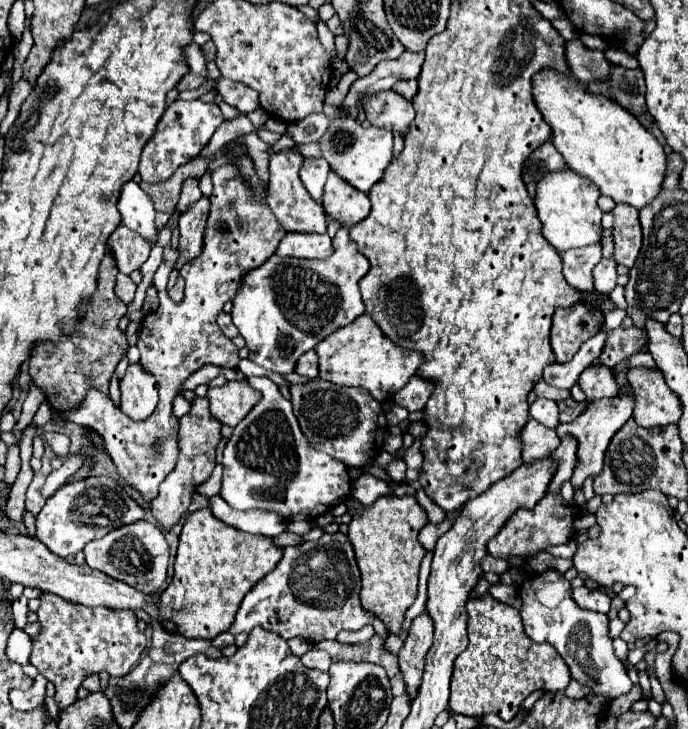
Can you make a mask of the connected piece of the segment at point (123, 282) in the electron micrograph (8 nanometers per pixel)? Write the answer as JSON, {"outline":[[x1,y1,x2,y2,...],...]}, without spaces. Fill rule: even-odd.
{"outline":[[119,273,119,275,117,275,115,293,121,297,121,301,131,303,131,301,133,301,133,297,135,297,135,289,137,289,137,285,131,281,131,277,129,277,129,275,123,275,123,273]]}

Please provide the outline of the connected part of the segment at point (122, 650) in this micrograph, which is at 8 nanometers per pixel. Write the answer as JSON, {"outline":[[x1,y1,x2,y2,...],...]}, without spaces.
{"outline":[[41,593,37,615,41,633,33,637,29,661,55,685,55,703,61,711,77,701,77,689,87,675,104,671,122,677,139,661,145,649,145,635,137,629,135,613,81,607,53,593]]}

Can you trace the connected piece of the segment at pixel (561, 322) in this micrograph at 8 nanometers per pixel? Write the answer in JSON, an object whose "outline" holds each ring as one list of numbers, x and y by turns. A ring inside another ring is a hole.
{"outline":[[583,303,557,309,551,327,551,347,555,359,559,363,571,361,579,351,581,343,585,343,601,329,603,319,605,317,599,309,591,309]]}

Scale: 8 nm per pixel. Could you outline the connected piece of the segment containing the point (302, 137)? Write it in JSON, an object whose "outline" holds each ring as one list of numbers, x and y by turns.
{"outline":[[313,113,301,121,289,123,287,133,293,137,297,145,301,145,301,143,319,141,325,135,325,131,329,129,329,125,331,125,331,119,325,113]]}

